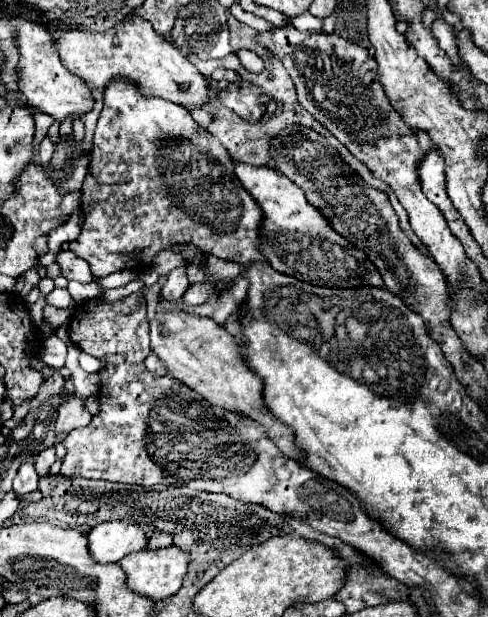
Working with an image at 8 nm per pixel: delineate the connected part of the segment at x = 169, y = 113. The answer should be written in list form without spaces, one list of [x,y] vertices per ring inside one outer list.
[[[127,81],[113,83],[105,89],[105,103],[95,131],[95,149],[89,173],[83,181],[81,201],[81,235],[71,241],[69,249],[85,259],[97,277],[107,277],[123,269],[143,273],[153,265],[159,251],[183,243],[199,247],[205,255],[215,255],[239,265],[267,263],[259,251],[263,211],[235,177],[233,159],[227,149],[217,137],[203,129],[185,107],[157,97],[141,99],[137,87]]]

